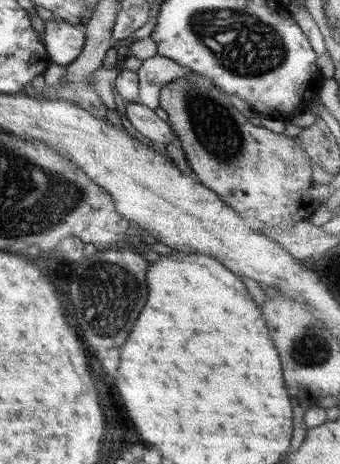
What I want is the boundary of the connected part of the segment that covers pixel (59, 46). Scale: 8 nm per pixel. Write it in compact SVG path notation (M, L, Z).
M59 17L44 21L42 38L52 63L68 66L81 53L85 43L84 28L61 21Z

